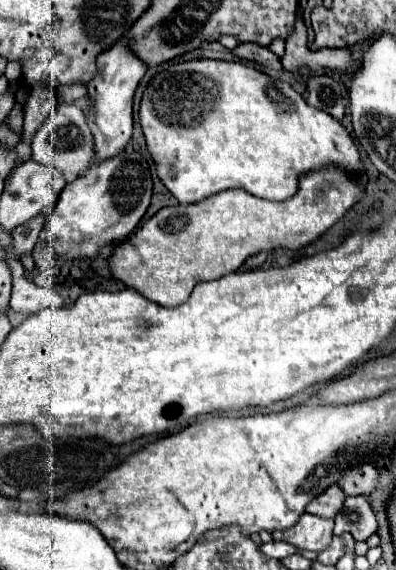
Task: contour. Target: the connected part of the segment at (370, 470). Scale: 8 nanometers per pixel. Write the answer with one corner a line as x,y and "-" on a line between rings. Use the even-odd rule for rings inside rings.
371,463
357,465
341,477
339,487
343,489
345,495
369,495
375,491
375,483
379,481
379,471

